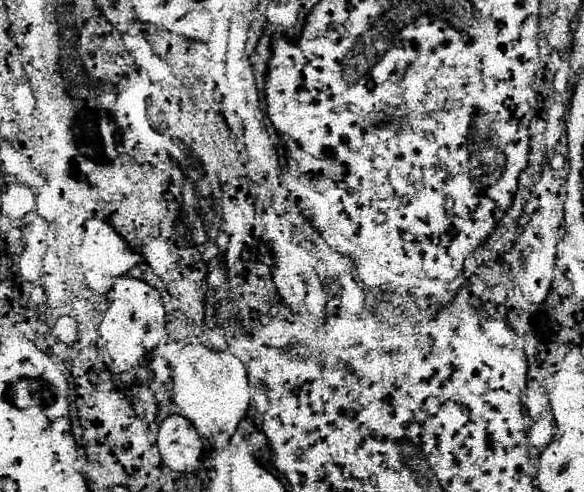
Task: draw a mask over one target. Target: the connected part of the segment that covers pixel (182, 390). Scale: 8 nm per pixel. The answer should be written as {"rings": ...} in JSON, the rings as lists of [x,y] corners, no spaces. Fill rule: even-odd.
{"rings":[[[200,342],[184,346],[172,364],[172,382],[172,402],[202,438],[212,438],[222,430],[232,434],[250,404],[246,366],[228,348],[214,350]]]}

